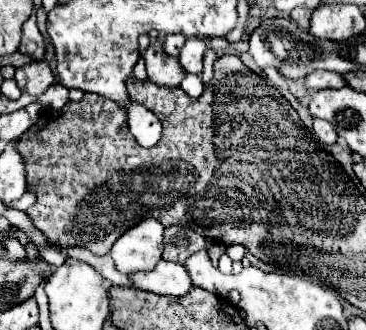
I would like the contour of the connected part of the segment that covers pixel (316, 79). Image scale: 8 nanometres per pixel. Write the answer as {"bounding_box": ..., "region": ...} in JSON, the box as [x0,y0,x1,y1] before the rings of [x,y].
{"bounding_box":[305,71,345,91],"region":[[[311,71],[305,75],[305,89],[319,91],[319,89],[341,89],[345,87],[343,77],[331,71]]]}

